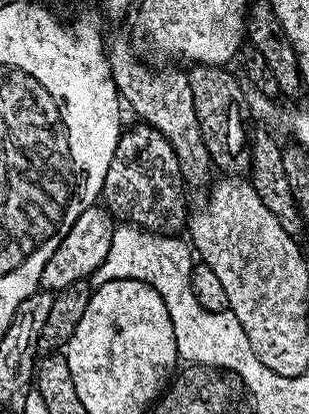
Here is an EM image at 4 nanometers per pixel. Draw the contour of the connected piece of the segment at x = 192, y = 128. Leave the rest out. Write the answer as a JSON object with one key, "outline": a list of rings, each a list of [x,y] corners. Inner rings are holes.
{"outline":[[[116,37],[113,41],[111,38],[107,42],[106,52],[116,92],[120,94],[123,104],[127,108],[129,105],[140,116],[137,118],[143,124],[156,128],[169,140],[178,157],[185,186],[189,190],[207,190],[213,180],[214,166],[203,142],[202,132],[199,131],[188,73],[179,73],[176,69],[170,70],[169,73],[155,73],[146,62],[140,61],[139,55],[132,50],[131,43],[124,37]]]}

